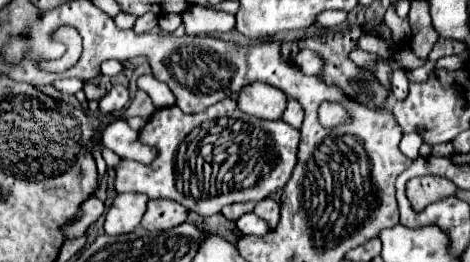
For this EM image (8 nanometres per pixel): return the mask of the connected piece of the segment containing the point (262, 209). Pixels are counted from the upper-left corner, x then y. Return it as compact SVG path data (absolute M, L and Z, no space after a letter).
M266 198L266 200L260 200L260 202L256 204L254 214L256 214L258 218L266 220L268 228L270 228L270 230L274 230L274 228L276 228L276 224L278 224L278 218L280 218L280 212L278 212L278 210L280 210L280 206L278 206L274 200Z

